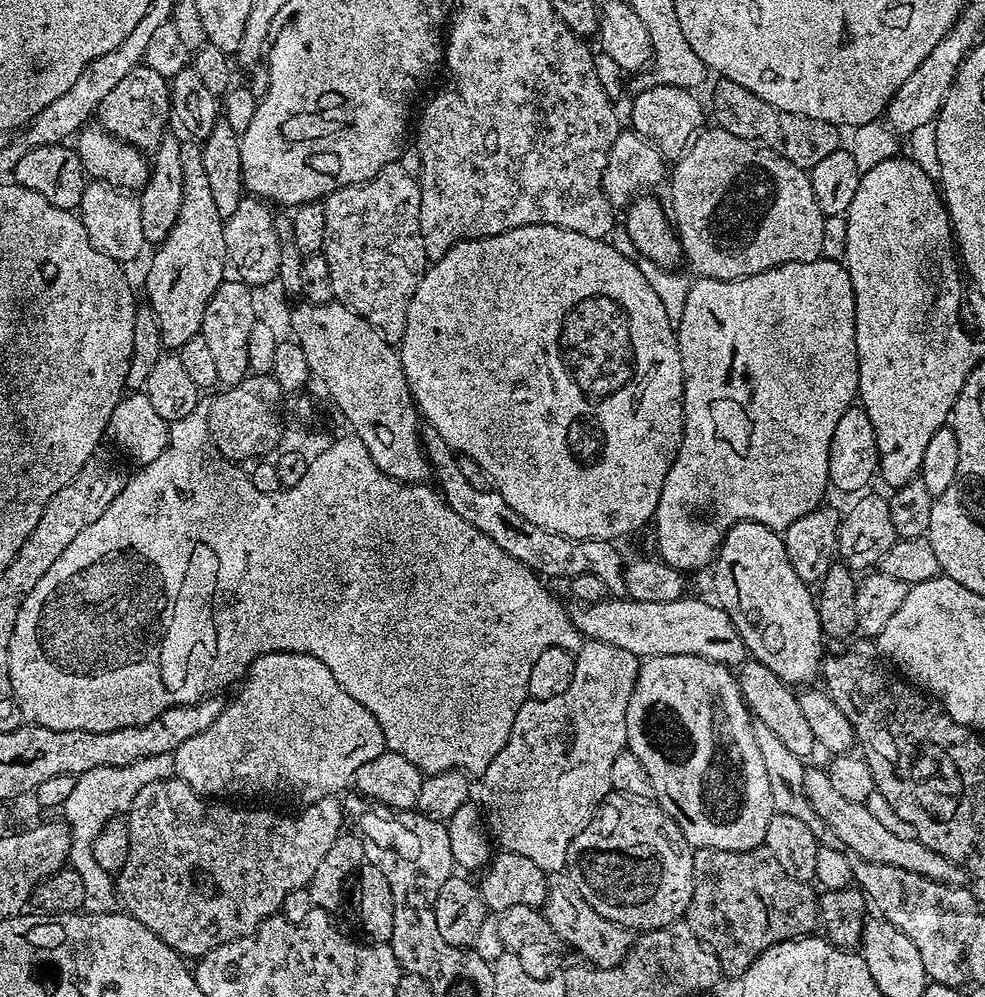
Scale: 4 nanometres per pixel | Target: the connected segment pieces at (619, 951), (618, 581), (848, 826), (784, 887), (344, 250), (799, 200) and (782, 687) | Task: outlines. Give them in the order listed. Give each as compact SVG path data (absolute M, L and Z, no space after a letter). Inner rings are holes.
M564 872L551 873L547 879L548 887L542 905L542 915L557 938L567 947L569 944L574 951L581 952L588 959L585 961L589 965L609 968L621 964L633 946L633 929L623 928L620 924L602 918L602 914L598 914L598 910L594 910L590 902L586 902L586 898L578 894L578 890L574 890Z
M429 431L428 437L423 437L422 448L424 458L430 465L431 475L436 476L435 487L441 496L444 497L444 503L454 514L459 514L461 518L466 518L474 530L486 534L490 542L502 546L510 558L522 562L529 570L535 572L541 578L548 576L564 576L571 578L582 574L594 574L602 578L605 589L613 597L620 598L625 595L624 575L622 559L616 553L616 544L606 540L575 540L566 538L562 534L554 534L542 530L542 526L534 526L534 522L526 522L510 506L506 506L506 498L498 494L491 487L479 488L470 486L462 474L458 474L456 469L457 457L454 455L452 448L436 432Z
M805 767L804 794L808 799L808 805L814 810L814 814L818 814L818 818L822 818L822 822L826 822L828 831L834 840L836 836L835 843L843 846L848 852L858 854L858 858L871 864L898 866L898 870L910 870L910 874L922 874L922 878L930 878L934 882L953 886L965 883L964 869L954 862L950 862L950 858L942 858L942 854L930 850L930 846L926 846L921 840L912 836L898 838L874 819L866 804L850 802L846 798L842 798L842 794L838 794L838 790L834 790L834 786L830 786L830 778L823 767Z
M766 847L751 848L749 852L731 852L730 850L718 850L717 848L697 848L693 851L694 858L694 890L690 898L690 906L686 913L686 923L690 926L690 930L694 930L694 934L705 944L711 952L718 958L721 973L725 977L733 976L739 978L750 965L753 964L760 955L770 946L781 944L787 940L798 940L802 936L811 936L818 928L817 893L812 893L813 885L803 880L795 880L790 878L790 874L786 874L786 870L782 870L774 854L770 854L770 850Z
M399 162L382 166L378 174L360 184L347 184L337 188L335 192L323 197L324 230L322 255L330 270L332 295L335 303L354 310L387 344L399 345L400 333L404 326L404 318L408 309L408 297L416 288L416 281L421 275L420 260L420 186L417 177L404 171Z
M708 126L693 139L673 168L676 169L670 172L670 219L678 226L680 247L686 250L686 260L696 264L697 273L737 280L746 274L762 274L762 270L770 270L775 264L806 262L817 255L824 216L818 198L811 191L811 175L794 166L794 162L775 156L769 148L734 138L734 134L722 127Z
M746 658L740 663L734 675L744 705L748 707L752 719L764 723L792 753L808 758L812 748L817 747L816 739L806 723L802 710L798 707L797 693L789 684L782 682L782 678L774 674L774 670L769 670L767 666L762 666L762 662L751 658Z

